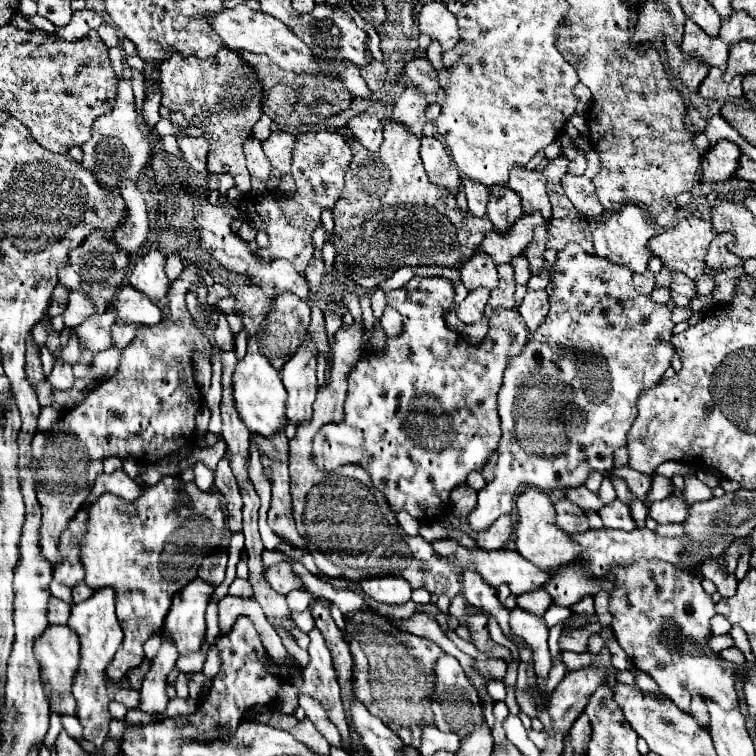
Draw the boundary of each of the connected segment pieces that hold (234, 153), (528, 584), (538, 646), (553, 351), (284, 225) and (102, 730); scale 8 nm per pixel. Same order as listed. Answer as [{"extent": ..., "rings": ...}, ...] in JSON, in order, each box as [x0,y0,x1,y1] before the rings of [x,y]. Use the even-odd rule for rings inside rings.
[{"extent":[160,46,262,194],"rings":[[[222,46],[212,58],[196,58],[196,56],[170,56],[170,60],[162,62],[160,88],[162,88],[162,106],[172,112],[182,112],[190,126],[198,126],[204,130],[206,140],[210,142],[206,168],[216,174],[232,174],[236,178],[236,188],[246,194],[250,184],[250,174],[246,170],[242,144],[252,134],[252,126],[262,116],[262,84],[254,70],[248,64],[242,64],[240,54]]]},{"extent":[434,540,550,596],"rings":[[[436,540],[434,542],[434,552],[438,552],[438,556],[446,556],[448,560],[452,560],[454,556],[454,564],[466,572],[466,570],[472,570],[472,572],[478,572],[486,584],[490,584],[492,588],[500,586],[500,584],[508,584],[508,588],[512,590],[514,596],[520,596],[520,594],[526,594],[526,592],[532,592],[532,590],[538,590],[542,588],[542,584],[546,584],[546,580],[550,580],[550,572],[540,572],[534,574],[528,560],[524,560],[518,552],[514,550],[494,550],[494,552],[484,552],[484,550],[478,550],[478,548],[466,548],[454,540]]]},{"extent":[510,606,552,688],"rings":[[[516,606],[510,612],[510,628],[516,636],[524,638],[530,644],[530,648],[534,652],[534,670],[538,676],[538,688],[544,688],[550,666],[552,666],[550,648],[548,648],[548,626],[546,626],[544,618],[530,614],[530,612],[522,610],[520,606]]]},{"extent":[468,244,674,532],"rings":[[[568,244],[558,252],[552,276],[550,312],[522,352],[510,356],[504,374],[502,394],[498,394],[498,414],[502,414],[498,462],[494,480],[478,492],[478,508],[468,516],[474,532],[486,530],[500,514],[510,514],[522,488],[570,488],[584,484],[592,470],[610,472],[612,454],[626,446],[626,434],[636,420],[638,396],[660,382],[674,356],[674,350],[670,350],[674,328],[670,310],[652,302],[650,296],[638,294],[628,268],[586,254],[578,244]]]},{"extent":[240,130,352,274],"rings":[[[316,130],[316,132],[306,132],[306,134],[298,134],[296,136],[296,146],[292,150],[292,178],[296,182],[296,190],[294,194],[280,194],[276,190],[264,190],[260,194],[246,194],[242,196],[240,200],[240,206],[242,206],[242,212],[244,212],[244,218],[248,222],[254,224],[260,224],[260,230],[268,234],[268,240],[270,240],[270,246],[264,250],[266,258],[270,260],[276,260],[276,258],[286,258],[288,262],[294,264],[294,268],[304,274],[306,270],[306,264],[308,260],[312,258],[314,254],[314,248],[312,248],[312,232],[318,228],[318,224],[322,224],[320,220],[320,214],[322,214],[322,206],[326,210],[334,208],[336,200],[340,198],[340,190],[344,186],[344,170],[346,166],[350,164],[352,160],[352,152],[350,152],[350,146],[346,144],[346,140],[338,134],[338,132],[330,132],[330,130]]]},{"extent":[68,588,122,748],"rings":[[[102,588],[94,592],[88,600],[74,604],[70,612],[68,626],[80,636],[80,662],[78,672],[74,674],[72,694],[76,698],[76,718],[82,724],[82,736],[84,740],[92,742],[96,748],[100,748],[108,734],[110,724],[110,712],[108,712],[108,690],[106,690],[106,666],[114,658],[116,650],[122,644],[122,628],[114,614],[114,590]]]}]

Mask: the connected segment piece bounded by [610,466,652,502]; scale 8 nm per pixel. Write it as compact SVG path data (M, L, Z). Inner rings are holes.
M622 466L622 468L614 468L610 472L612 476L618 476L618 478L624 478L630 486L630 490L636 494L636 498L640 498L642 502L648 500L648 494L650 494L650 484L652 484L652 478L650 476L644 476L636 470L632 470L630 466Z

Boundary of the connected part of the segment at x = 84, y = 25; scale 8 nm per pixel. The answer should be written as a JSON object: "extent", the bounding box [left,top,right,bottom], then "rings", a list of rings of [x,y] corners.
{"extent":[52,10,104,40],"rings":[[[90,10],[74,12],[70,24],[64,26],[64,28],[56,28],[56,32],[54,32],[52,36],[58,38],[58,40],[78,40],[78,38],[86,36],[86,32],[96,30],[102,22],[104,22],[104,20],[102,20],[98,14],[90,12]]]}

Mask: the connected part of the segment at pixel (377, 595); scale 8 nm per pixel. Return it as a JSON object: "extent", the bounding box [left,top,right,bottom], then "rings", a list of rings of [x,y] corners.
{"extent":[360,576,412,604],"rings":[[[382,576],[382,578],[366,578],[360,582],[362,590],[376,602],[386,604],[406,604],[410,600],[412,588],[402,576]]]}

